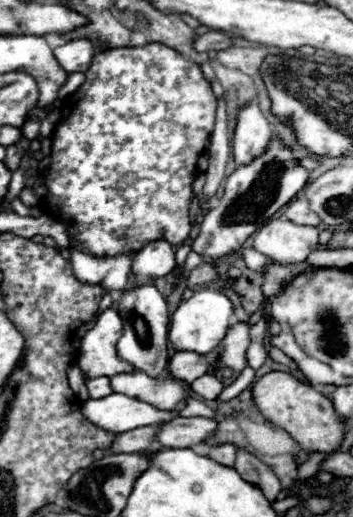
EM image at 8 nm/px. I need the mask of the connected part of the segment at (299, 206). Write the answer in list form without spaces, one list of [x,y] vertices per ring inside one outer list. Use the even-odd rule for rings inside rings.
[[[297,198],[293,202],[287,204],[285,208],[285,216],[295,222],[295,224],[309,224],[309,226],[319,226],[321,218],[317,218],[317,214],[313,214],[313,210],[309,210],[309,202]]]

